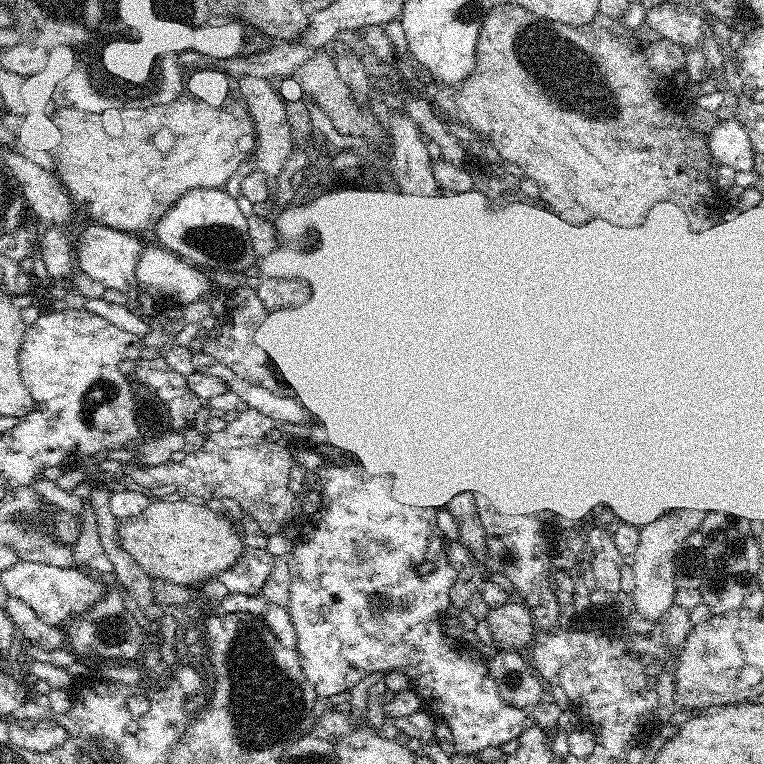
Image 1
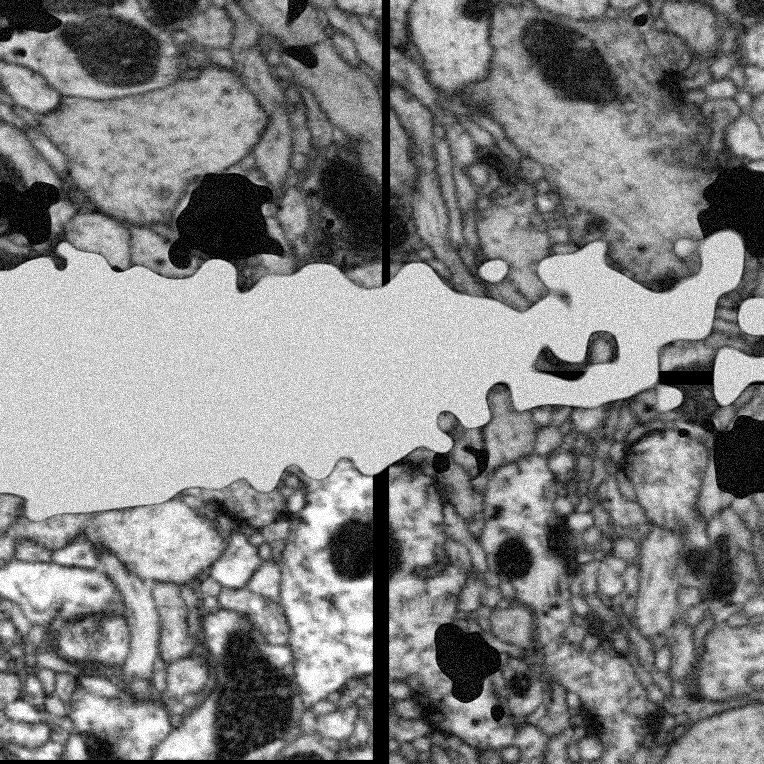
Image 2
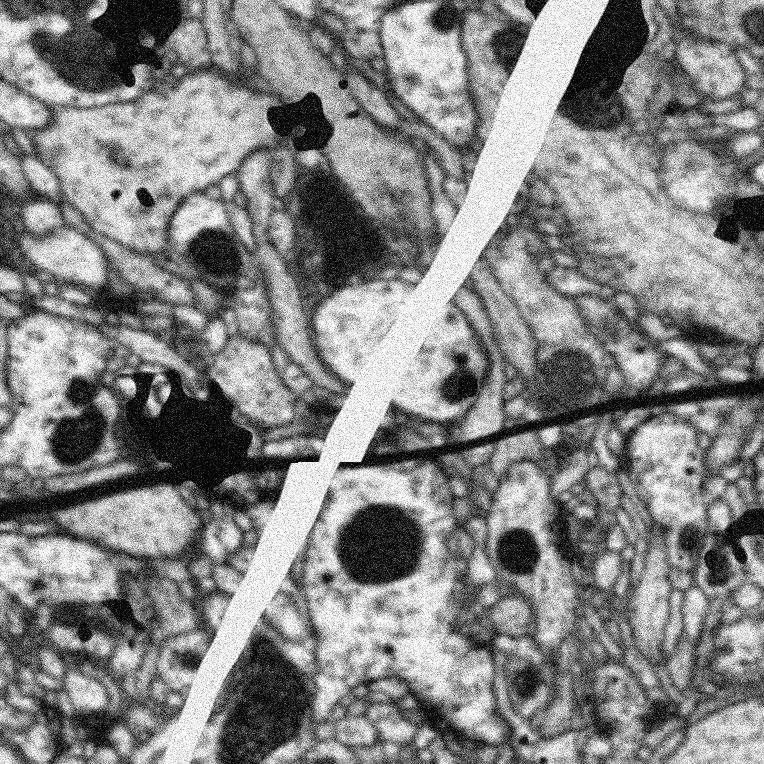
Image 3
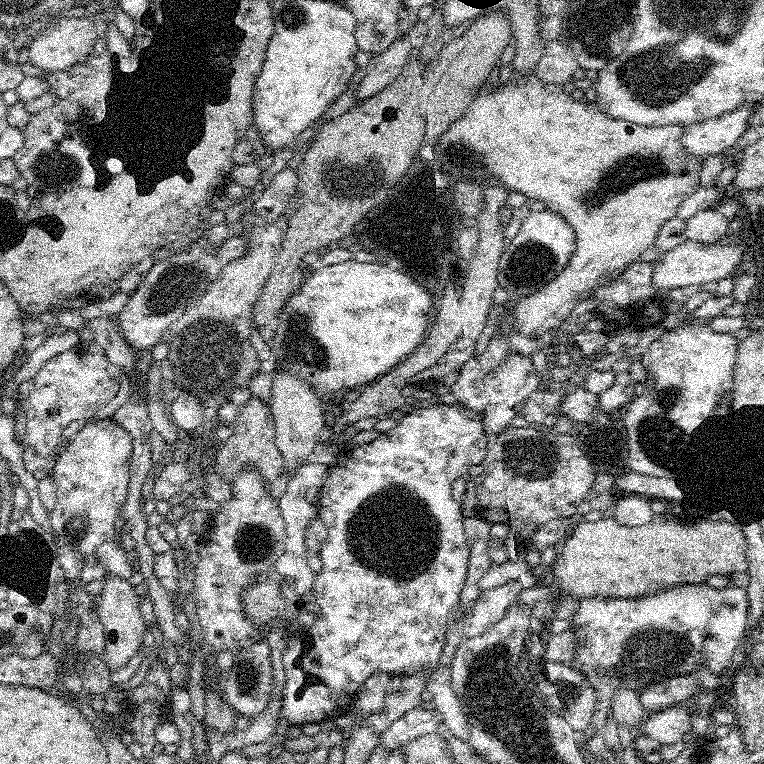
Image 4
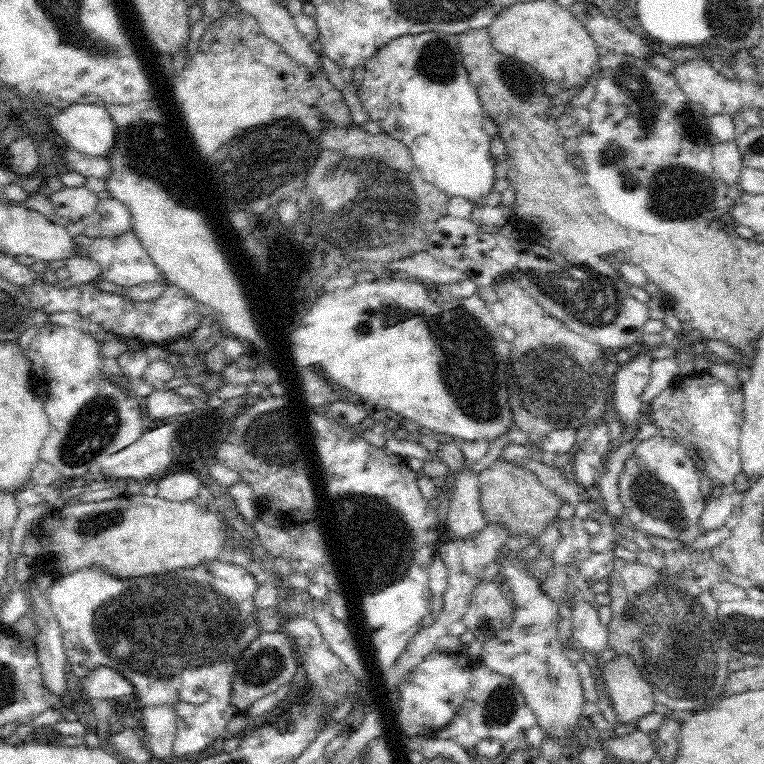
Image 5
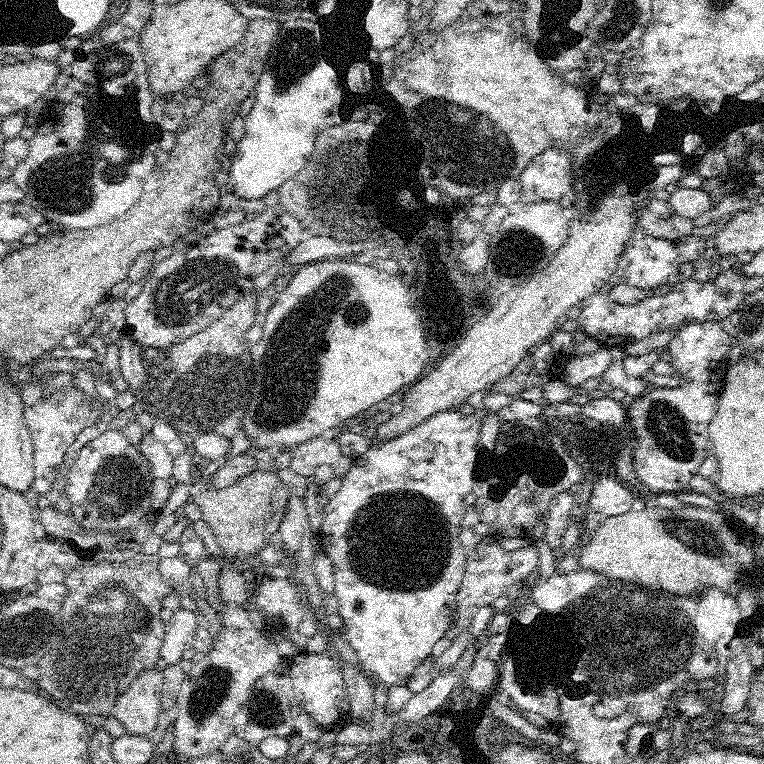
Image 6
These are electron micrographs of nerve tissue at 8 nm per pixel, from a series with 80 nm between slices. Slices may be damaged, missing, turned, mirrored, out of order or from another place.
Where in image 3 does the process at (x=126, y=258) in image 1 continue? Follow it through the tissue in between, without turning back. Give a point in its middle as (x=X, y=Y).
(x=68, y=254)

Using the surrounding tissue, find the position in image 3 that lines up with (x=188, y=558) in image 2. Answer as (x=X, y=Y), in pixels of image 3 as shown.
(x=173, y=532)

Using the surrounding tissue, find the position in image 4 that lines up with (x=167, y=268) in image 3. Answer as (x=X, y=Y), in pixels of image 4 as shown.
(x=582, y=277)

